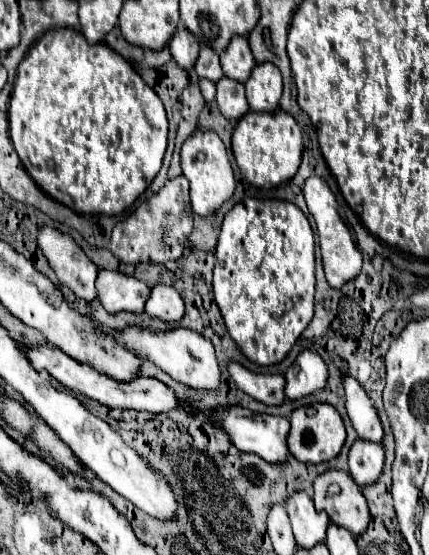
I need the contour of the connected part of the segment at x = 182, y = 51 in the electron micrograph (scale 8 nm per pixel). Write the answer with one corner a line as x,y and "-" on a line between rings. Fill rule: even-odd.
182,25
172,41
168,43
168,49
172,53
172,59
182,67
182,69
192,69
196,59
198,59
198,53
200,53
200,43
198,39

